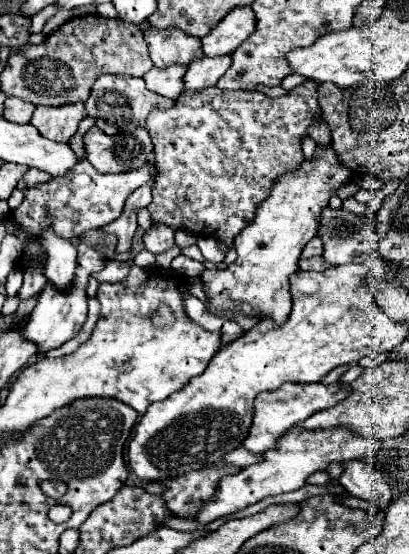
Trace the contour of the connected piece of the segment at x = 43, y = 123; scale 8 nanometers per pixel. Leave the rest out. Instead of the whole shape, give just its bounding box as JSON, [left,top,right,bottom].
[31,104,85,142]

